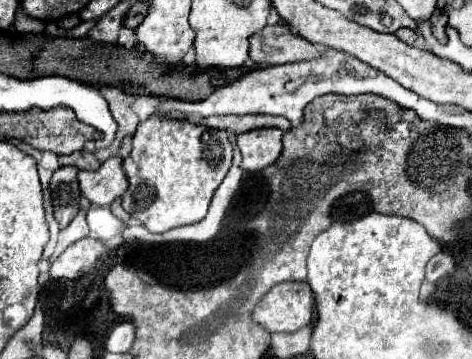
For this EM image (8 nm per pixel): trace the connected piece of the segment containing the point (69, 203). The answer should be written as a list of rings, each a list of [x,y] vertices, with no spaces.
[[[59,167],[51,179],[51,193],[53,193],[53,207],[55,219],[59,221],[61,229],[65,229],[71,219],[79,213],[79,183],[77,183],[77,167]]]

